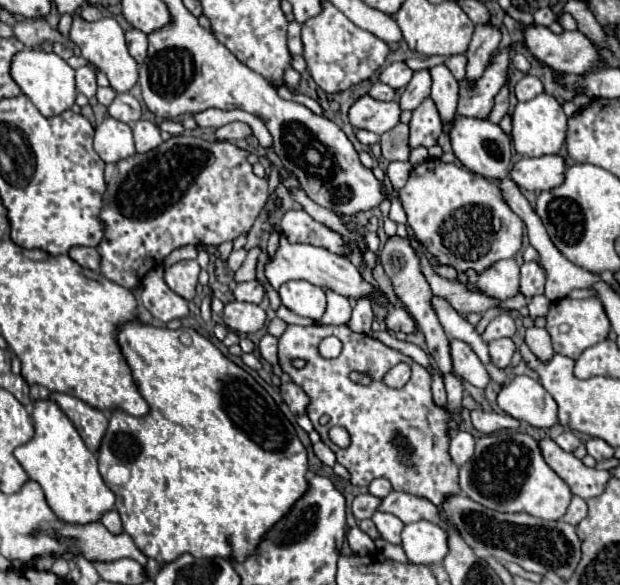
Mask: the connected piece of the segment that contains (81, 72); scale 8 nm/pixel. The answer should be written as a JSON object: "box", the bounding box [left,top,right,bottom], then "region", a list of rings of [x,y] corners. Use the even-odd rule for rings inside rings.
{"box":[76,67,96,97],"region":[[[80,67],[76,69],[76,89],[80,93],[84,93],[86,97],[92,97],[96,95],[96,75],[90,67]]]}

